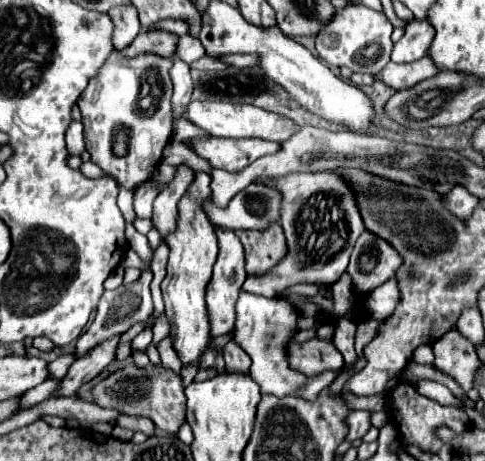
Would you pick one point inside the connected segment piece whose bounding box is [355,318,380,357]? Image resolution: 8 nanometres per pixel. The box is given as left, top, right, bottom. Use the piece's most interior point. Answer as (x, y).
(366, 330)

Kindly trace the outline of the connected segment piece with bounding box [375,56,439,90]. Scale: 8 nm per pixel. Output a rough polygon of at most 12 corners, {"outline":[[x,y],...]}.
{"outline":[[423,56],[417,62],[389,62],[377,80],[405,90],[439,72]]}

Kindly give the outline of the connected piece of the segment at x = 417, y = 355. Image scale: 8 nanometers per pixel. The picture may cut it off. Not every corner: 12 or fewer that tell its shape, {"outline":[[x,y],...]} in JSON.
{"outline":[[431,344],[419,346],[411,359],[420,364],[434,361]]}

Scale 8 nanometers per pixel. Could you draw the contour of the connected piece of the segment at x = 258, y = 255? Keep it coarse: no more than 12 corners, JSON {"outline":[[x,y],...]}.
{"outline":[[283,228],[237,230],[247,274],[287,256]]}

